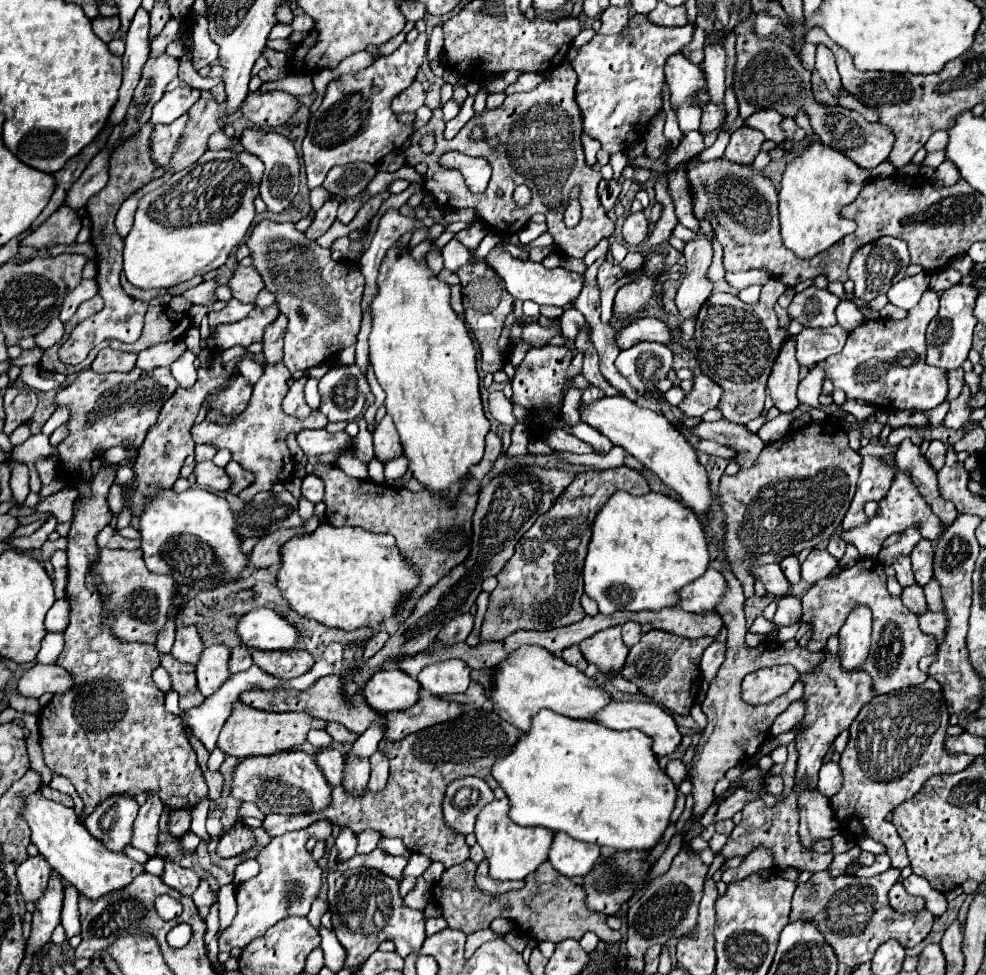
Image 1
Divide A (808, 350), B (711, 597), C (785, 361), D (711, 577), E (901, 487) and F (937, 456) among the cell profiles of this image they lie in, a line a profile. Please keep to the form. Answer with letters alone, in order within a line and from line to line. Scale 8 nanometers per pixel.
A
B D
C
E
F

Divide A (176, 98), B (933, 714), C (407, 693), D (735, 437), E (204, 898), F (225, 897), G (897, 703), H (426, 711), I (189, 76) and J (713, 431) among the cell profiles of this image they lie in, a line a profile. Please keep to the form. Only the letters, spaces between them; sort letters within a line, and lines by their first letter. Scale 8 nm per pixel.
A
B G
C
D J
E
F
H
I

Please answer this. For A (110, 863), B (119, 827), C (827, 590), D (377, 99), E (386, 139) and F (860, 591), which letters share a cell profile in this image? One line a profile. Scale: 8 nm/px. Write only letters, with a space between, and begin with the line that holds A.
A
B
C F
D E

